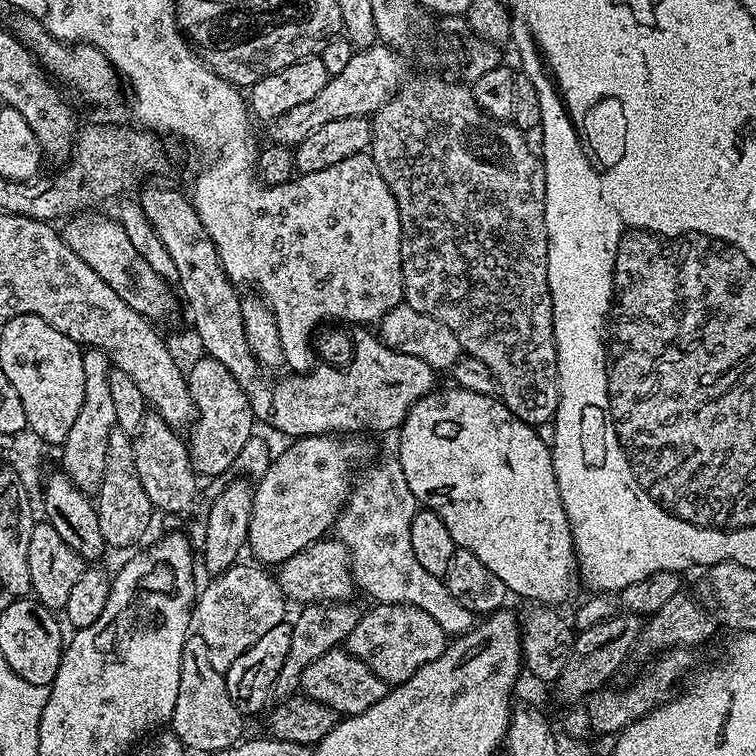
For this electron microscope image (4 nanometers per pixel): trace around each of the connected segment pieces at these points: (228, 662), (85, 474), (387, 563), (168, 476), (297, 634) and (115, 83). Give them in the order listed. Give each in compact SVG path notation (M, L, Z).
M237 562L220 576L211 577L208 585L199 589L194 605L194 632L206 642L214 670L225 673L274 626L285 623L286 597L277 577L255 563Z
M88 348L82 358L82 370L86 370L86 394L82 402L82 410L73 429L64 439L64 464L62 470L82 491L95 494L100 490L100 483L106 474L106 458L110 434L117 431L114 414L114 397L110 394L110 361L104 352L96 348Z
M399 459L384 460L373 468L368 468L360 477L355 477L351 491L347 493L343 508L339 509L334 525L335 539L346 546L348 557L352 559L352 578L357 589L369 592L373 601L381 604L413 604L418 610L426 610L434 622L449 637L463 636L474 627L474 613L466 610L450 594L441 577L426 574L414 555L414 546L410 543L410 522L414 522L418 511L418 502L406 482L406 474L402 470Z
M149 414L144 418L144 424L136 433L134 446L134 466L145 487L146 496L150 498L157 511L170 514L186 514L194 506L198 496L198 476L190 459L190 448L179 431L171 428L163 418Z
M337 602L334 604L305 604L299 609L296 620L291 621L290 651L286 654L286 662L282 662L282 670L278 678L274 678L272 696L283 698L295 696L301 691L300 679L306 666L312 665L317 658L322 658L330 650L341 647L347 641L350 630L358 626L362 608L353 602Z
M16 14L13 17L12 24L10 23L12 35L20 43L27 46L28 51L39 60L41 67L46 72L50 73L53 77L58 76L64 83L69 84L74 91L81 92L92 104L112 104L119 98L120 84L122 88L121 77L118 75L116 68L106 58L106 54L102 54L102 50L98 50L92 44L69 44L63 40L55 40L42 26L42 22L38 22L33 16Z

